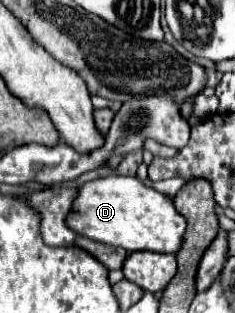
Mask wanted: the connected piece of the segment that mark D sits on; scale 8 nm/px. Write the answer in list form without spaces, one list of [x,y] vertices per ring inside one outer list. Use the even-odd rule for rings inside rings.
[[[121,175],[101,177],[81,185],[65,223],[75,233],[105,245],[123,247],[125,251],[149,249],[159,253],[175,253],[181,247],[187,225],[185,219],[175,211],[171,199],[153,187],[147,187],[137,177]]]

